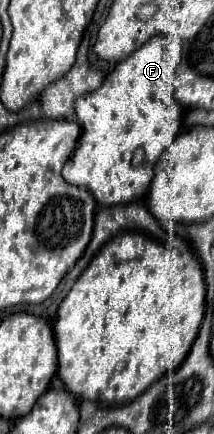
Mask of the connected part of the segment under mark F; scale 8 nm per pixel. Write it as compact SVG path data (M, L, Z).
M159 34L147 40L139 50L135 50L135 54L119 62L115 70L99 86L99 90L93 90L91 94L79 96L75 100L75 114L77 114L77 124L81 128L81 138L75 152L63 166L63 178L69 184L87 188L95 196L99 206L129 204L145 196L153 178L155 162L159 162L163 150L171 146L173 138L187 132L181 130L181 108L174 94L175 72L179 68L181 54L183 54L183 46L179 36Z

